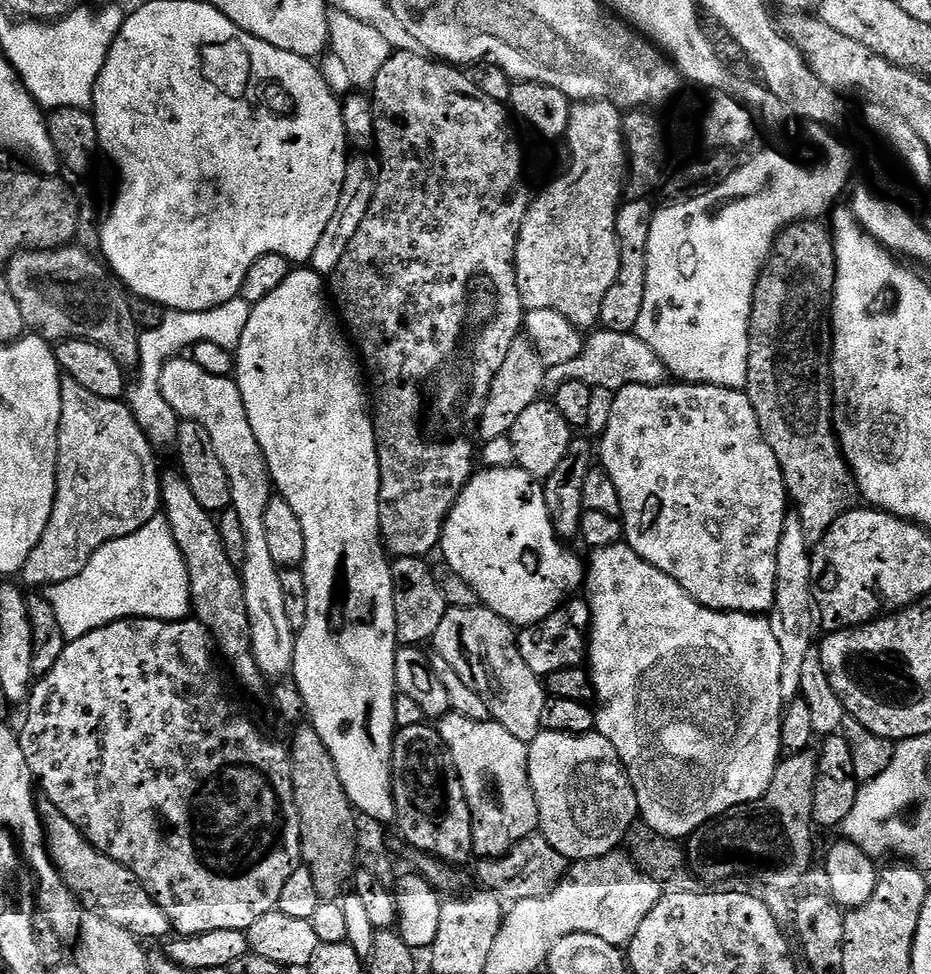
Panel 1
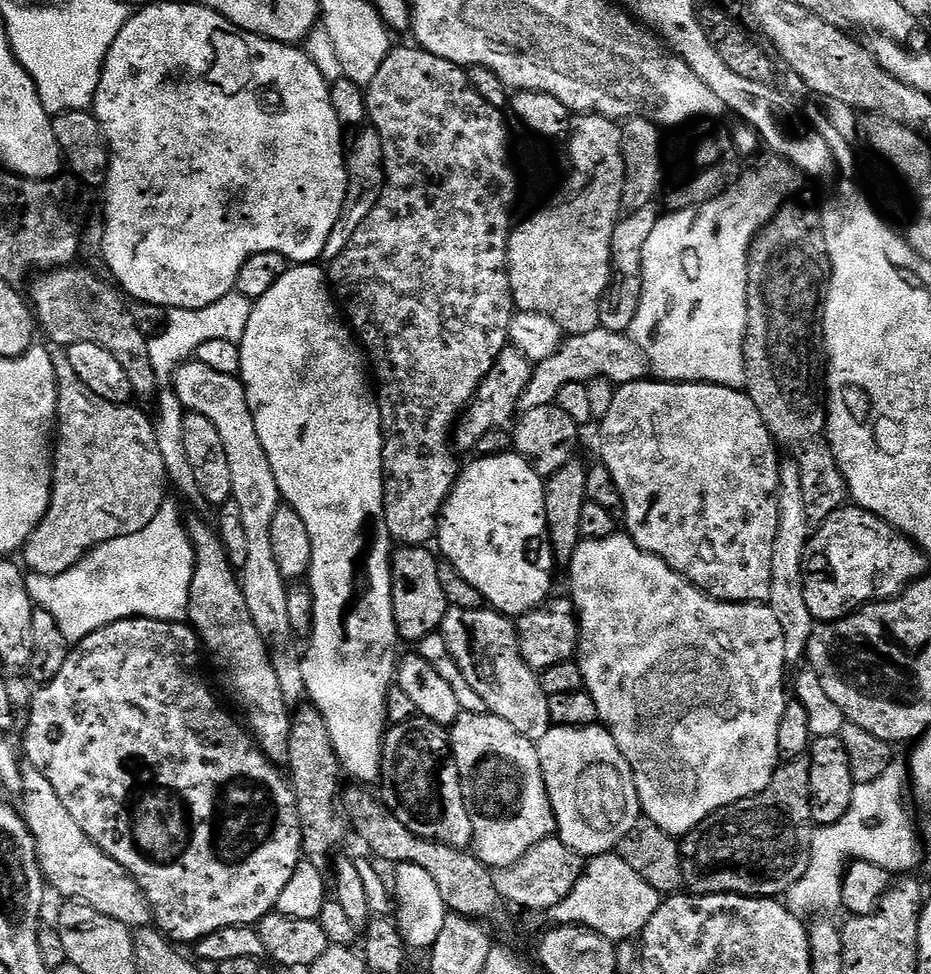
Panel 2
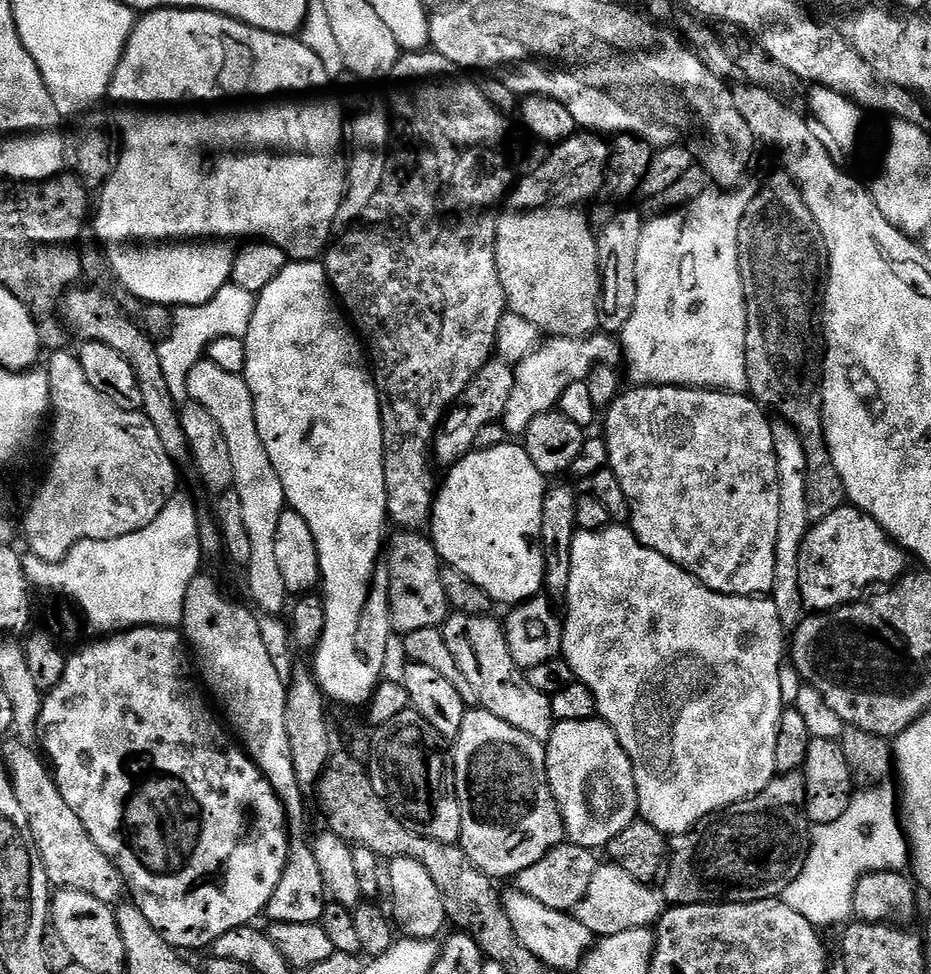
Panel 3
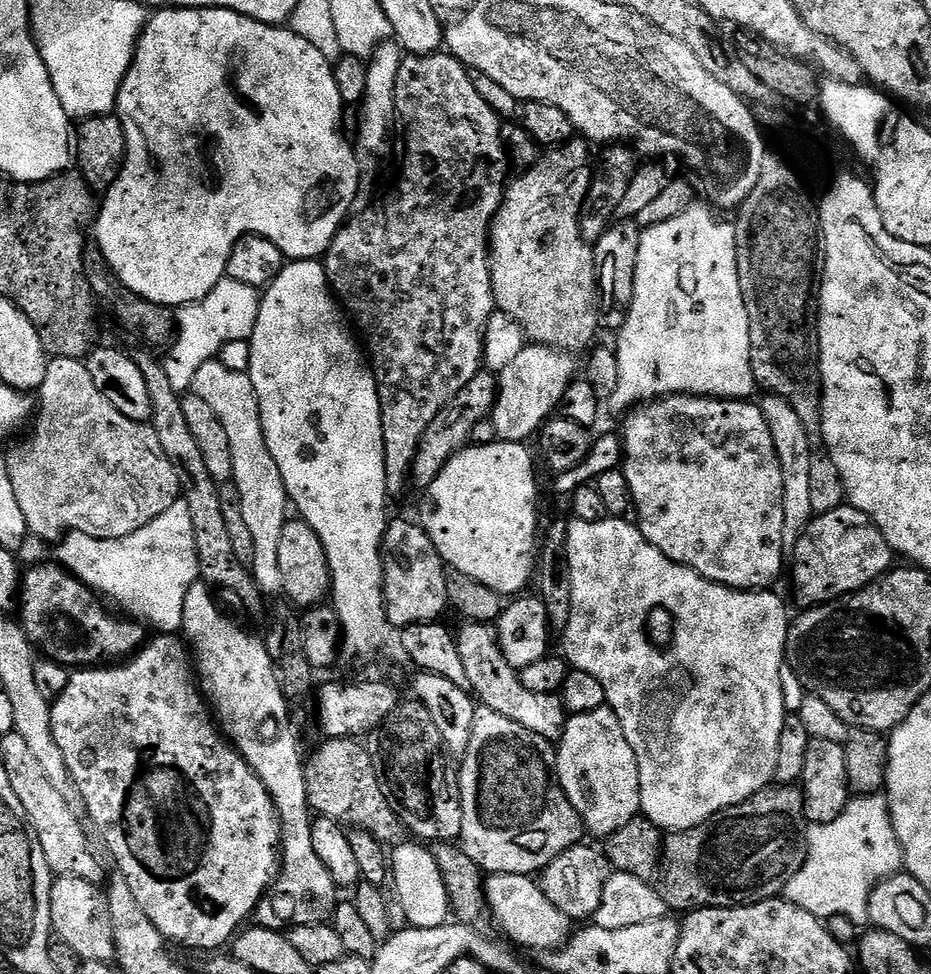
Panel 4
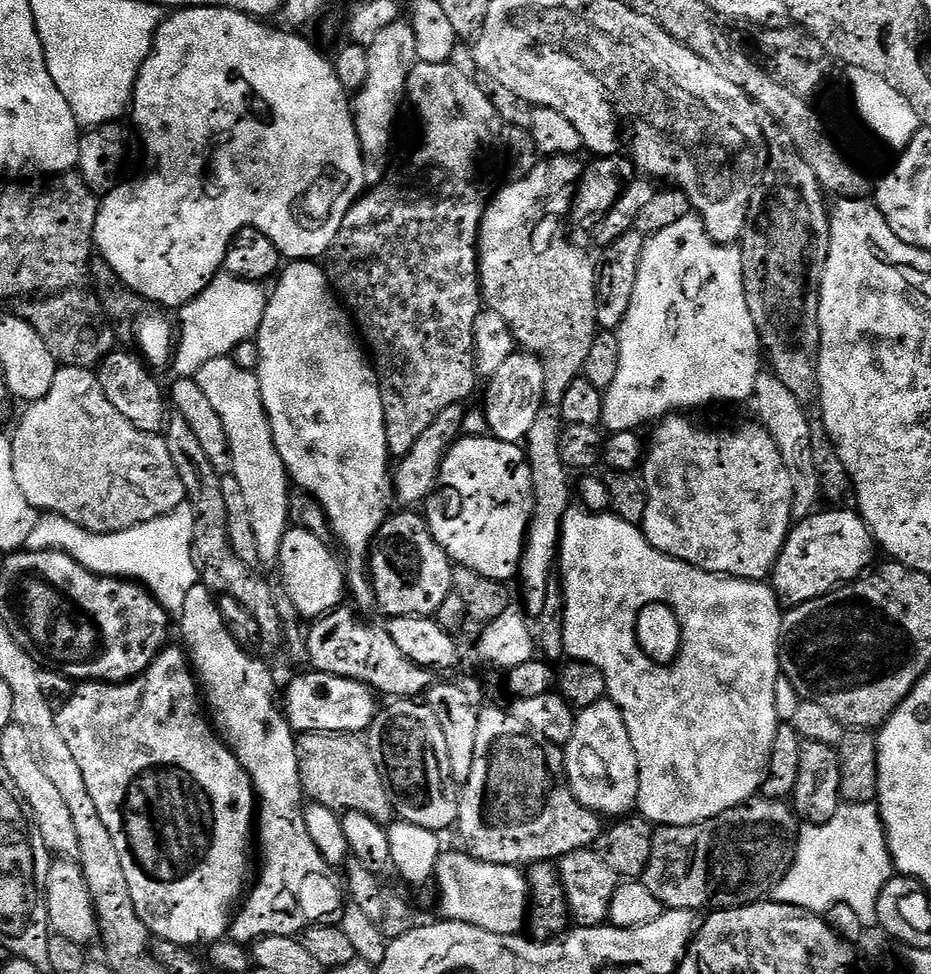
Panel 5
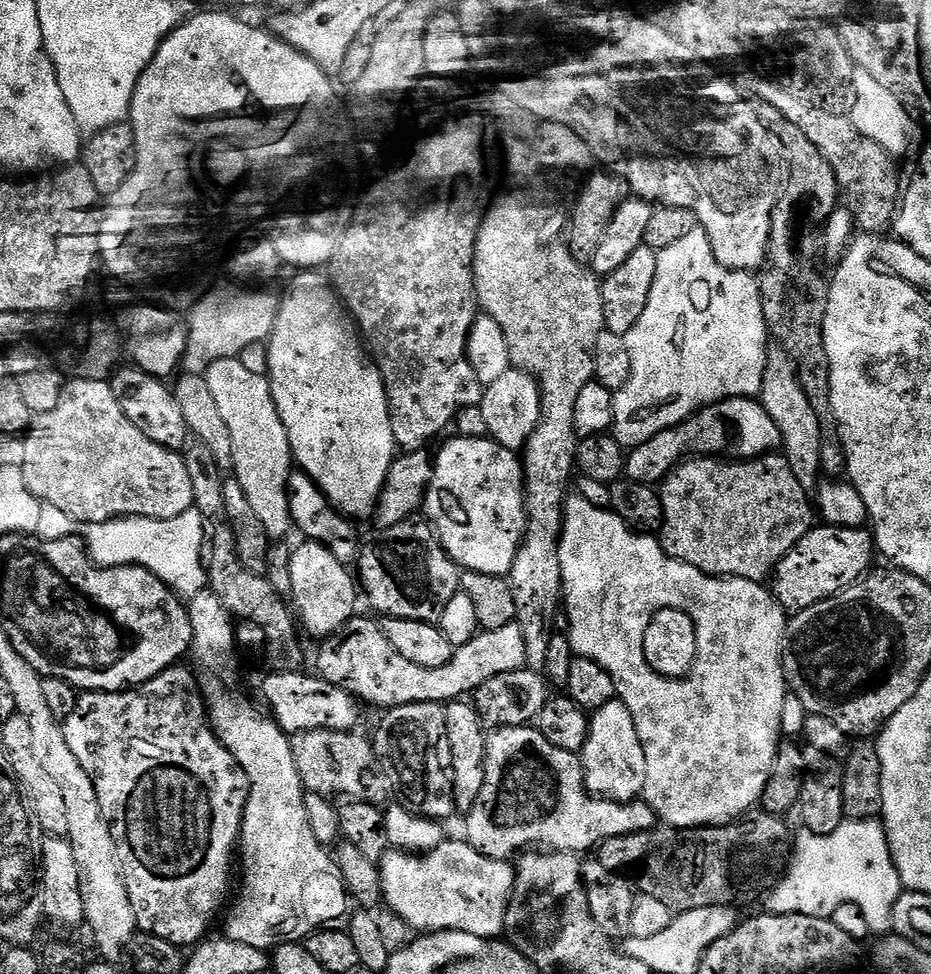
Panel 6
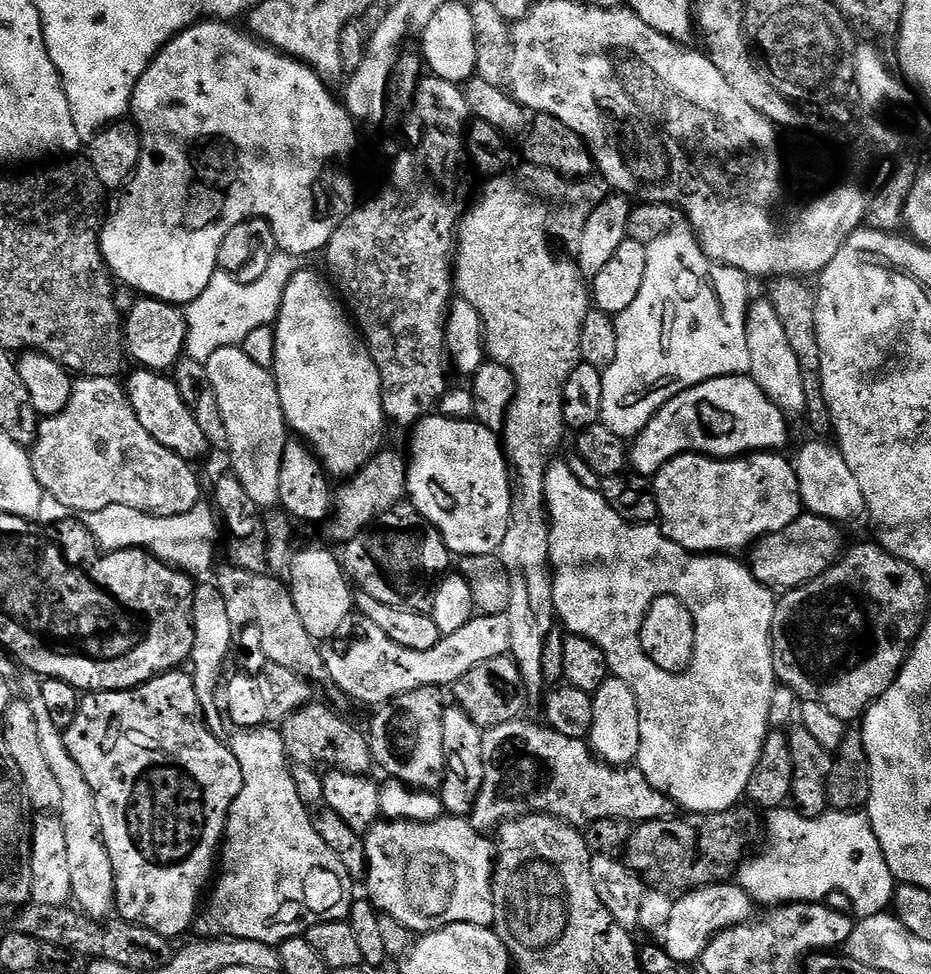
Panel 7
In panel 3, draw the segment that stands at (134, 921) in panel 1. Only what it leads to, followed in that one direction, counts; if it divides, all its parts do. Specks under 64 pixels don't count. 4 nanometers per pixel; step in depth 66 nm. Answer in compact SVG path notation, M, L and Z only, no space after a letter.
M19 738L5 739L3 744L2 762L12 783L14 798L18 798L18 806L22 806L22 811L26 813L26 822L42 858L49 885L57 889L82 890L82 894L90 894L98 898L98 902L119 905L126 896L122 874L112 865L112 859L98 850L98 842L90 838L82 818L66 806L66 798L62 798L45 757L31 743Z

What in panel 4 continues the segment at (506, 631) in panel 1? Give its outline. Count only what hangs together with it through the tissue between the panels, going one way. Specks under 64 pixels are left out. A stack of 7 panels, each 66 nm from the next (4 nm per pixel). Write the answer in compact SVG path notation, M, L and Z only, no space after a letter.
M464 622L455 633L458 654L462 654L462 667L466 670L466 678L470 678L470 689L475 699L483 707L502 714L502 718L510 718L510 722L518 722L518 726L526 726L530 734L538 734L547 740L558 742L564 733L569 715L564 711L559 695L534 694L522 686L517 669L506 662L496 640L495 631L487 624Z

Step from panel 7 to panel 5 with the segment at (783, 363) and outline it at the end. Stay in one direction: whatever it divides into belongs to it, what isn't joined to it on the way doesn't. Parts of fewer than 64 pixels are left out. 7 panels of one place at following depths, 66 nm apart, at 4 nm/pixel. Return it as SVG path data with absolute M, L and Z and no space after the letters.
M761 374L756 380L756 393L752 395L751 403L756 404L756 412L759 423L774 438L774 446L778 446L778 454L782 454L782 462L786 462L786 471L790 474L790 482L794 490L794 502L792 503L793 517L805 518L813 515L817 507L816 498L821 495L820 483L814 470L814 446L812 445L812 420L805 405L777 376Z

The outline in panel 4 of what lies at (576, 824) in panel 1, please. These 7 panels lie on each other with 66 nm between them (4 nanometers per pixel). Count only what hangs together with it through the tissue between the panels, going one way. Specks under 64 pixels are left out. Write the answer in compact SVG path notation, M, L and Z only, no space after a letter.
M607 706L590 714L569 716L556 748L554 776L584 821L585 829L599 838L607 838L641 815L638 762L618 718Z

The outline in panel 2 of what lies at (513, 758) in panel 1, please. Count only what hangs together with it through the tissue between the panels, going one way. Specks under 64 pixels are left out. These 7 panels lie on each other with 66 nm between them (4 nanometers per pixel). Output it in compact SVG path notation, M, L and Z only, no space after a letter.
M461 711L460 716L450 726L450 743L462 782L462 798L470 814L471 851L488 869L509 868L534 846L538 846L538 842L549 839L555 833L556 819L546 794L546 784L542 778L533 740L518 734L518 730L514 730L510 722L502 722L502 718L491 714L479 716Z

